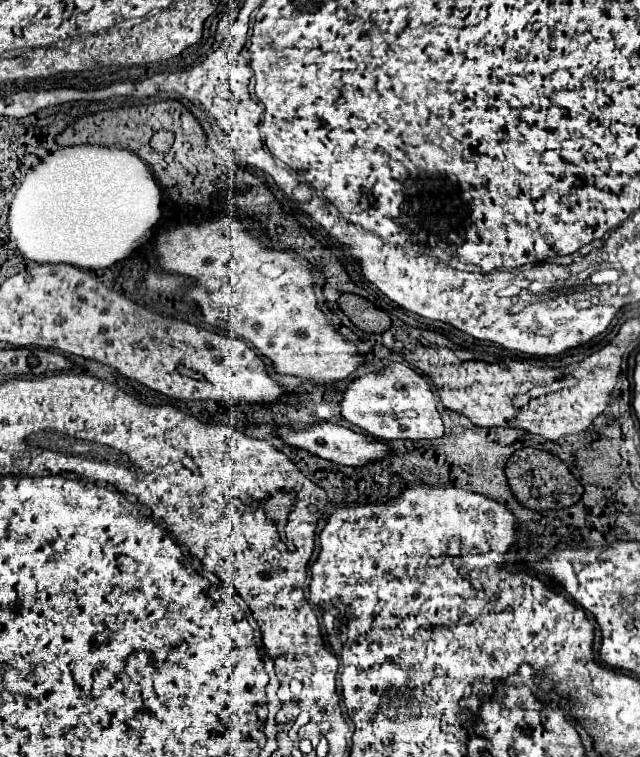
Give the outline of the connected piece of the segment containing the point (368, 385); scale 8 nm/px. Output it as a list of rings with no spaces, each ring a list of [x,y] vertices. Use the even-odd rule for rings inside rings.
[[[389,363],[381,373],[369,373],[349,383],[341,401],[341,411],[349,423],[365,429],[369,435],[381,441],[419,441],[443,437],[441,415],[437,411],[429,383],[403,363]]]

